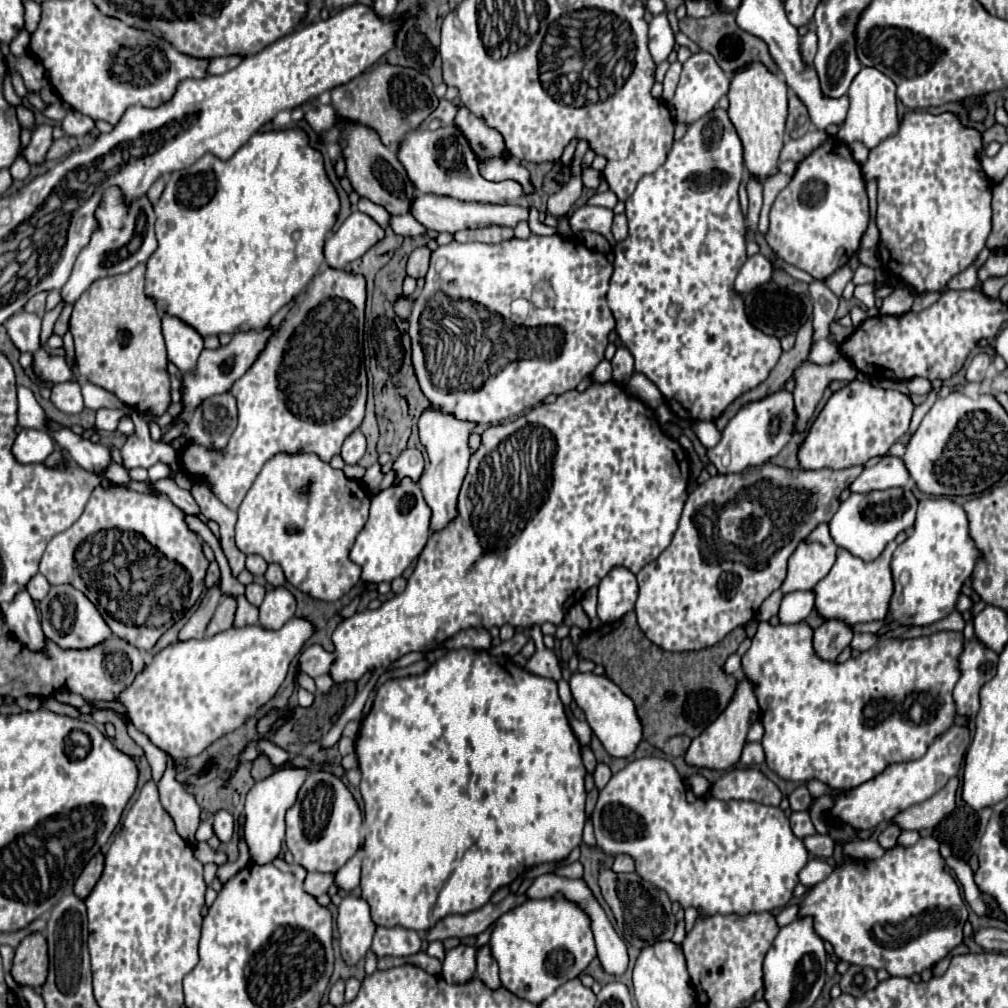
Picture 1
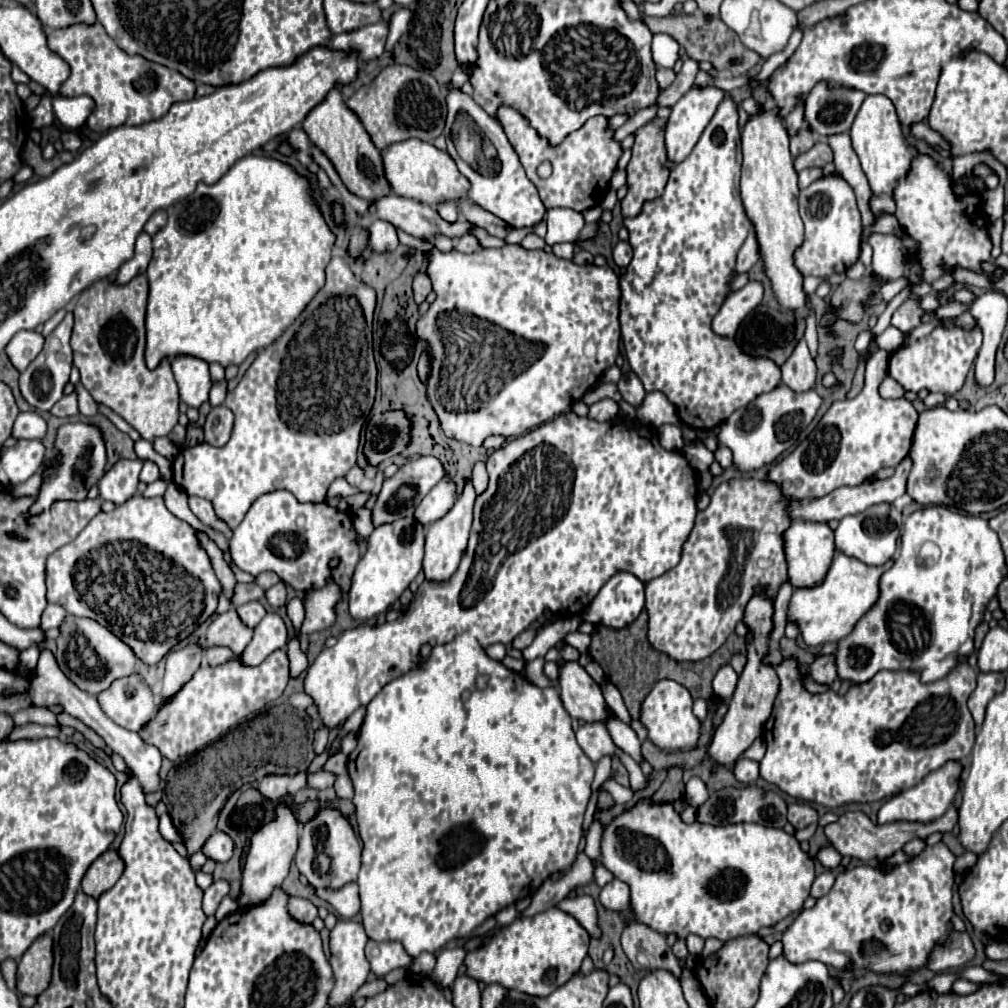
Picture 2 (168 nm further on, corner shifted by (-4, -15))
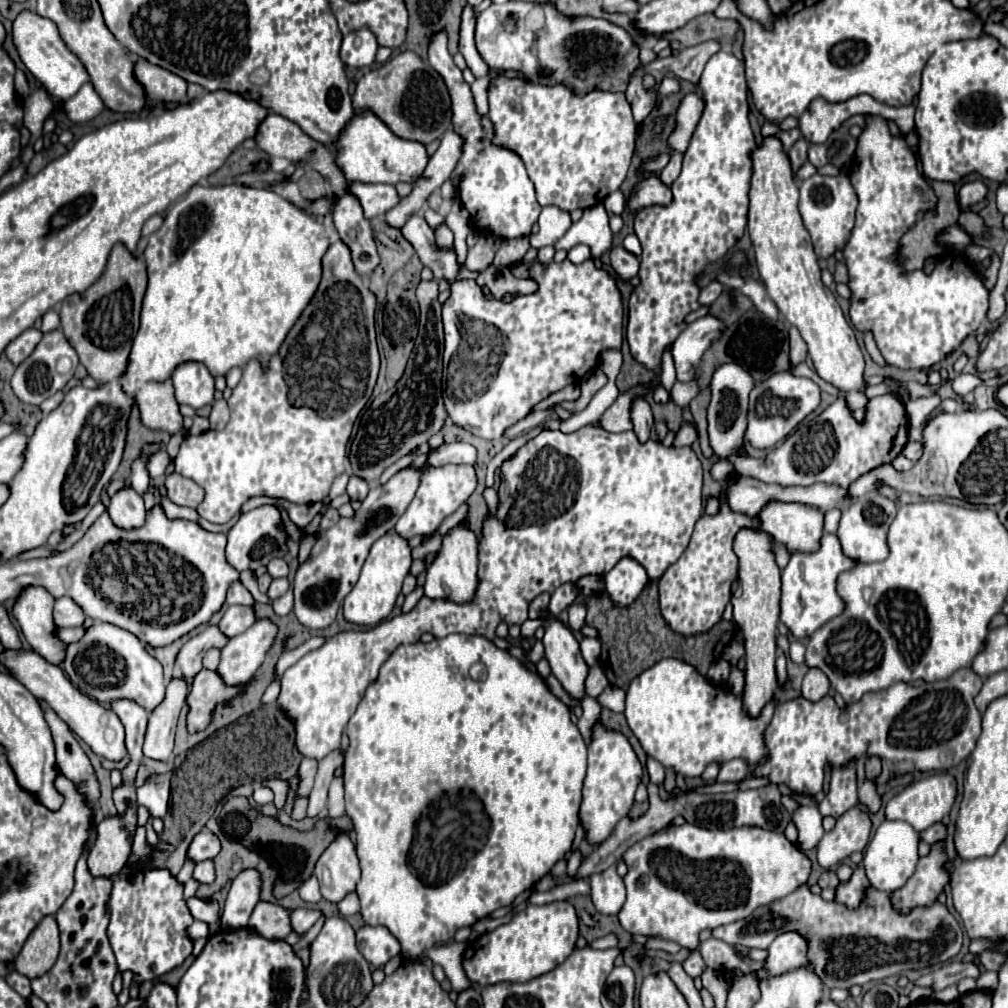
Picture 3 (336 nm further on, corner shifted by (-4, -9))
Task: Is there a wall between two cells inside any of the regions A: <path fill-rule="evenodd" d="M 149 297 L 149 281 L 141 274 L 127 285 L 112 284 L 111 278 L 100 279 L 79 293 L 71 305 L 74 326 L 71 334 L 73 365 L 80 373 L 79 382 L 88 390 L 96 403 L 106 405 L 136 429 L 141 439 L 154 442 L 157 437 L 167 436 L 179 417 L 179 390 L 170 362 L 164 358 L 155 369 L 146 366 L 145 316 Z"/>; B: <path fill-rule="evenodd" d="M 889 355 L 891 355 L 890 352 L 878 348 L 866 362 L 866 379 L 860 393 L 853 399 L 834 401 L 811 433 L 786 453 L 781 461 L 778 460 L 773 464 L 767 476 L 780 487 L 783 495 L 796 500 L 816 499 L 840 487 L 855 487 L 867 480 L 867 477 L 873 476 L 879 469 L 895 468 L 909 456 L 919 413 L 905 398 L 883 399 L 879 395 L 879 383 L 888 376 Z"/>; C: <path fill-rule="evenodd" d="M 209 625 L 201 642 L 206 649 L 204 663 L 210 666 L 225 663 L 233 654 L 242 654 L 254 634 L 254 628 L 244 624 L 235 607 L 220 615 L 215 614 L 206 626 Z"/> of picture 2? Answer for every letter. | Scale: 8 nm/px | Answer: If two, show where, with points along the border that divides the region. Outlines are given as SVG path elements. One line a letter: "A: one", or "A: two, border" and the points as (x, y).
A: one
B: one
C: two, border (206, 649), (213, 645), (224, 645), (233, 653)

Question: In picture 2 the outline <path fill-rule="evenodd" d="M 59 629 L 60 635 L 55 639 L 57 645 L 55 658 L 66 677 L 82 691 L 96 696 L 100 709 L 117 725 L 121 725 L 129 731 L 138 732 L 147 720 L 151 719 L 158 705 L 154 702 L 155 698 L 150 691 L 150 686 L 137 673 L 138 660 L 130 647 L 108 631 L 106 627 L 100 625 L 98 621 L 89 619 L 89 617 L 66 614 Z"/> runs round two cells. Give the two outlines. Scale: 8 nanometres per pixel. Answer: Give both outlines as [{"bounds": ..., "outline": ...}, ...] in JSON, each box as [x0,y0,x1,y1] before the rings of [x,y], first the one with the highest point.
[{"bounds":[55,614,138,696],"outline":[[[66,614],[59,627],[60,635],[55,639],[55,658],[66,677],[82,691],[98,696],[118,678],[137,672],[138,660],[130,647],[116,635],[89,617]]]},{"bounds":[96,672,157,732],"outline":[[[135,672],[116,679],[96,699],[100,709],[117,725],[138,732],[157,710],[150,686]]]}]

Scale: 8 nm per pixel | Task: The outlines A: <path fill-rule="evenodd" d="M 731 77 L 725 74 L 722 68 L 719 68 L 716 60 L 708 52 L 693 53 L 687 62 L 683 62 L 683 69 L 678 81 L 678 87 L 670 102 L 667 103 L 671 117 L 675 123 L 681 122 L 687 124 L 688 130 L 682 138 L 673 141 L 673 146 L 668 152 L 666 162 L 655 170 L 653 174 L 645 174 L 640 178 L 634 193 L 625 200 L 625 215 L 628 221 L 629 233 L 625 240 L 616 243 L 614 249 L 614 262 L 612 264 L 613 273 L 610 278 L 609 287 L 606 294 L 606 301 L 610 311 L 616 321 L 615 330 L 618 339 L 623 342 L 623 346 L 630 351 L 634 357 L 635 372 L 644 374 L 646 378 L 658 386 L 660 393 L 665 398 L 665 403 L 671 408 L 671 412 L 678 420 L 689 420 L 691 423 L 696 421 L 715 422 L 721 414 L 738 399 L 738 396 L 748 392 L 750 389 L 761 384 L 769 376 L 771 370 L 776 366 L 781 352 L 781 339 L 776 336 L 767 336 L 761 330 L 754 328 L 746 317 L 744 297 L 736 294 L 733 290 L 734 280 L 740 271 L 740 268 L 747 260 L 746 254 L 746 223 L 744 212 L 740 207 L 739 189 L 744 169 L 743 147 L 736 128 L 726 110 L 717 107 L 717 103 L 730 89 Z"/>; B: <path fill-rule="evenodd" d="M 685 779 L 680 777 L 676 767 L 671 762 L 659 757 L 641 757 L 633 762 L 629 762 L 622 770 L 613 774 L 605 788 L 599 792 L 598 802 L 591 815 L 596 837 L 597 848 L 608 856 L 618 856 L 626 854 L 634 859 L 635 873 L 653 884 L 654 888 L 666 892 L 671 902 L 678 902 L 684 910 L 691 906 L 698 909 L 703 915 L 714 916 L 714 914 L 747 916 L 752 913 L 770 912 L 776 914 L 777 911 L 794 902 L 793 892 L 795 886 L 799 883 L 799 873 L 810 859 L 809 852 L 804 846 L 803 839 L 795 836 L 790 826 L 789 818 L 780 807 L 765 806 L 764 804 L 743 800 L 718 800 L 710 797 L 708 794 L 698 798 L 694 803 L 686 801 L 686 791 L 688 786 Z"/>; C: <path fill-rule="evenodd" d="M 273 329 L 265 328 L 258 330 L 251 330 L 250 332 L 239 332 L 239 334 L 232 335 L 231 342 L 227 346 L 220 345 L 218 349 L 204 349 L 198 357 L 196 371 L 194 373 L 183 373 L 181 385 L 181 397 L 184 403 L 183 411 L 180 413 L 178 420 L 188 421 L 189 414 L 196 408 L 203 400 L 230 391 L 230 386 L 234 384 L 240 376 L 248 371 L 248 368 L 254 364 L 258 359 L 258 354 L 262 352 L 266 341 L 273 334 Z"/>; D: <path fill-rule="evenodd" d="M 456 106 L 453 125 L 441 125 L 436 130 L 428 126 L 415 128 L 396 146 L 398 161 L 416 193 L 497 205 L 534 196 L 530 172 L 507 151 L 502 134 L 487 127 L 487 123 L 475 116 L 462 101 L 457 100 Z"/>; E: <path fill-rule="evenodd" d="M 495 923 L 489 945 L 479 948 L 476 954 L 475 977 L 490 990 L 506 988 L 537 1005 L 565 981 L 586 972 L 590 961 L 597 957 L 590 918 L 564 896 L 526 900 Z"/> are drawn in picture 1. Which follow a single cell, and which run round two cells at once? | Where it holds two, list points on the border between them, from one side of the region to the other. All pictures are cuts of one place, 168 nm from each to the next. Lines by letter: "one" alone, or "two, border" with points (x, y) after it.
A: two, border (716, 107), (702, 115), (688, 125)
B: one
C: one
D: two, border (453, 124), (467, 142), (480, 174), (490, 181), (511, 179), (521, 187), (524, 196)
E: two, border (489, 945), (491, 957), (497, 964), (498, 976), (503, 987)

